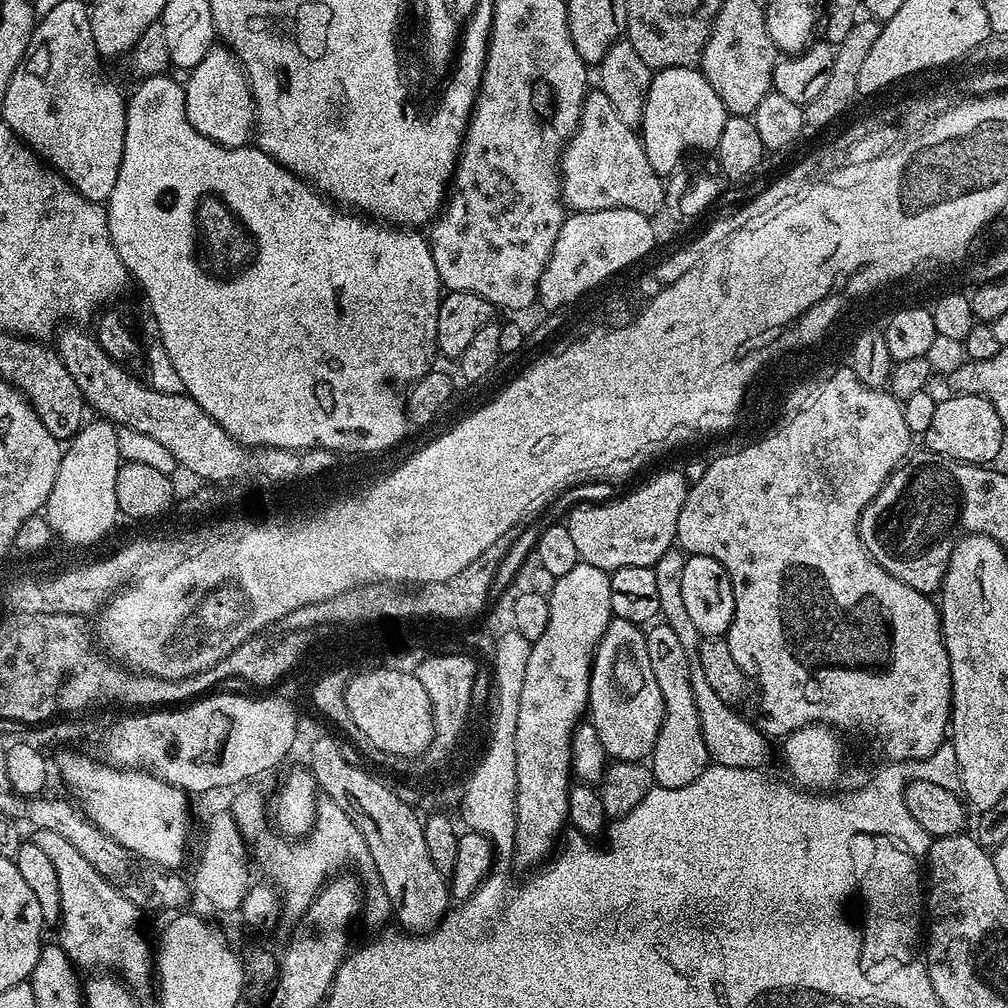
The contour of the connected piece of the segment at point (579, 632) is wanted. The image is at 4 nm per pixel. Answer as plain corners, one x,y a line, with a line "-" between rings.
581,562
574,566
574,570
555,577
547,598
546,630
542,630
542,638
531,641
532,649
526,661
526,679
522,682
516,727
516,829
512,855
514,864
527,870
543,865
553,855
556,835
566,828
568,789
573,779
570,742
577,724
581,723
583,716
580,715
588,712
592,654
608,623
614,619
610,606
610,575
598,566

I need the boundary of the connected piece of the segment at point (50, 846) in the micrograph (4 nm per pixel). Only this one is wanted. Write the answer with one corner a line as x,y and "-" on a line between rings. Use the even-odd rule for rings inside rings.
37,828
31,833
32,840
30,840
31,847
42,850
42,854
46,854
46,858
50,858
50,866
54,866
54,874
58,874
58,892
60,894
60,937
58,943
63,952
69,956
72,963
76,965
77,969
84,970
84,968
96,968
92,970
99,970
104,974
115,974
133,993
141,994
148,987
153,987
154,984
154,948
148,940
144,937
144,932
140,929
140,919
142,913
138,906
134,906
134,902
130,902
130,898
122,898
122,894
118,894
118,890
114,890
114,886
110,886
110,882
106,882
106,878
102,878
102,874
98,874
98,870
94,870
94,866
90,866
90,862
86,862
86,858
82,858
82,854
78,854
78,846
74,846
67,838
61,836
55,830
46,830
45,828

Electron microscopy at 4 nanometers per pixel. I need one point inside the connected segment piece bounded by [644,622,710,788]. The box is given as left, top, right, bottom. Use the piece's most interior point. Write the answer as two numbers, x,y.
680,754

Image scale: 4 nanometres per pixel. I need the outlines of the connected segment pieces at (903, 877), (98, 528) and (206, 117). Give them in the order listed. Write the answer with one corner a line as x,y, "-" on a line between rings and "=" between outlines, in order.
863,832
862,834
858,834
855,838
850,842
850,846
848,847
848,853
850,854
850,862
852,863
852,869
854,870
854,874
856,875
856,892
858,893
858,900
860,896
860,900
864,903
864,928
862,924
862,935
858,940
858,952
862,957
863,963
865,965
868,964
882,964
886,960
897,960
895,963
897,965
906,965
913,959
912,956
916,952
916,947
921,947
922,944
922,913
926,908
926,888
922,883
922,868
916,865
916,860
911,856
910,853
907,852
906,849
903,848
900,844
895,844
893,837
888,834
881,834
878,832
=
96,418
85,423
63,449
58,474
48,495
48,503
42,515
57,537
68,544
96,544
116,524
121,515
118,494
114,494
114,482
120,480
117,425
=
214,46
187,75
185,81
188,121
204,137
218,142
225,148
245,147
255,129
255,104
249,89
248,77
231,49

